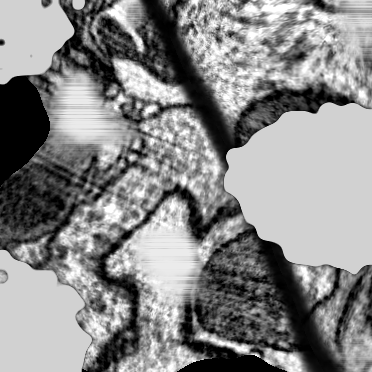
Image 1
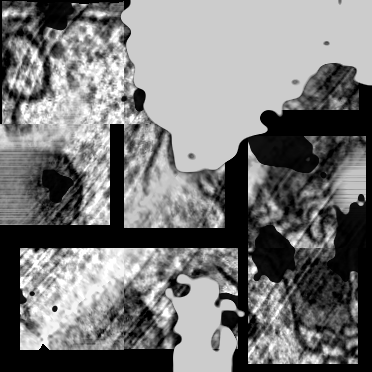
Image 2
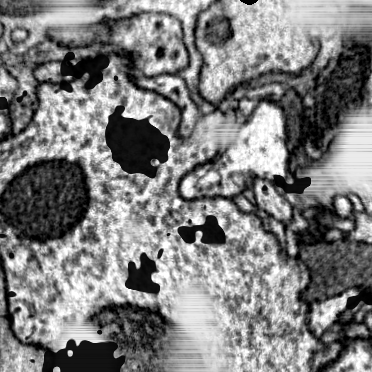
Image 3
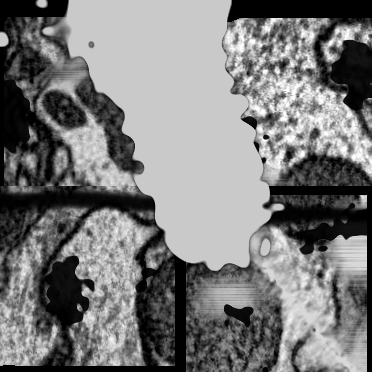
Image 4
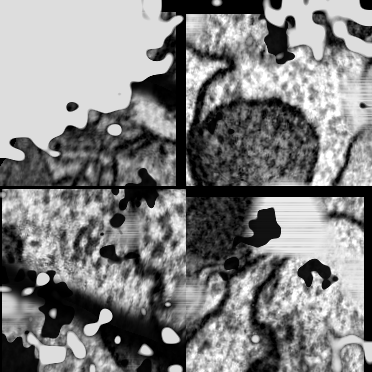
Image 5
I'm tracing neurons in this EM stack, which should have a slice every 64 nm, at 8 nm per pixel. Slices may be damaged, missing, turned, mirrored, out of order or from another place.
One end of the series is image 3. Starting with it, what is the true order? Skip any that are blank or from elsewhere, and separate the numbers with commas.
3, 2, 1, 4, 5

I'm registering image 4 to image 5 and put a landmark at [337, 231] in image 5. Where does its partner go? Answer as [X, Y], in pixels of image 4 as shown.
[108, 216]

